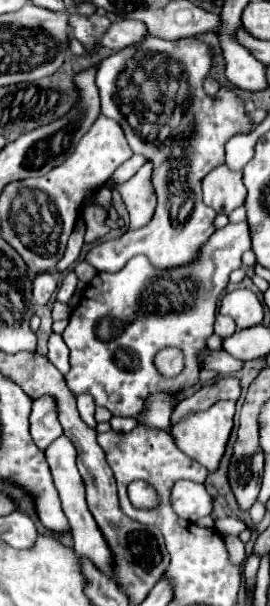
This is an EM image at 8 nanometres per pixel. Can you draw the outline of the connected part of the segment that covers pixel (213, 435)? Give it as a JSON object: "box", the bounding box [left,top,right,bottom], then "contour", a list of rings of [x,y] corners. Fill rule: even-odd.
{"box":[172,400,234,472],"contour":[[[226,400],[226,402],[216,402],[212,408],[208,408],[204,412],[190,414],[180,424],[174,424],[172,432],[174,432],[176,446],[186,456],[200,462],[206,470],[216,472],[218,466],[220,466],[220,460],[226,452],[226,444],[228,444],[228,438],[232,434],[232,428],[234,428],[234,402]]]}

